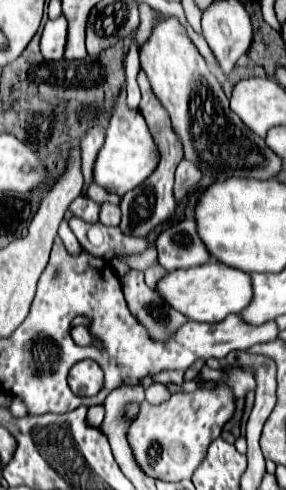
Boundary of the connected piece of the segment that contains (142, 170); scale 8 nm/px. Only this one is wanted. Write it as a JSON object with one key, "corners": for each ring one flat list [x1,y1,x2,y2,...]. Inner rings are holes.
{"corners":[[122,87,120,97,112,107,112,115,106,127,106,141,94,161,92,179,96,185,104,187,106,191,122,197,130,189,138,187,154,171,154,165,158,165,158,149,150,137,144,117,126,104,126,87]]}

